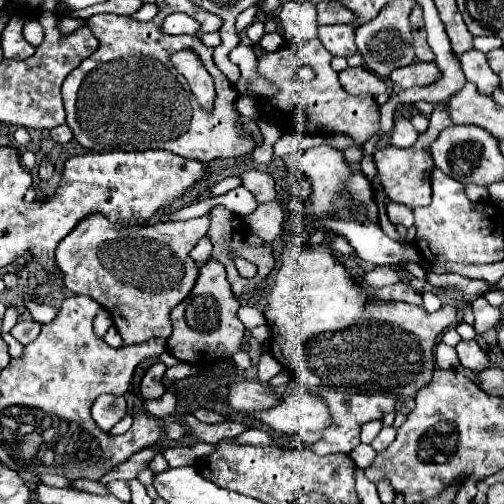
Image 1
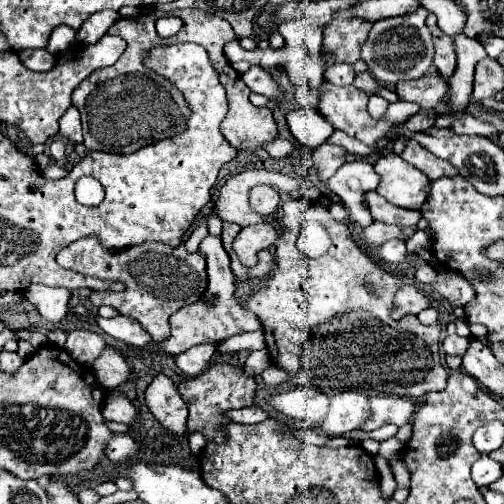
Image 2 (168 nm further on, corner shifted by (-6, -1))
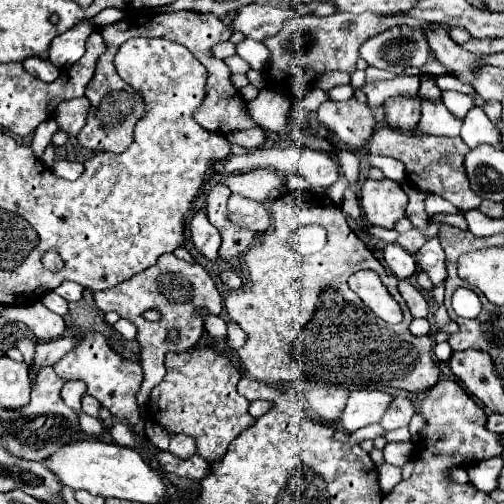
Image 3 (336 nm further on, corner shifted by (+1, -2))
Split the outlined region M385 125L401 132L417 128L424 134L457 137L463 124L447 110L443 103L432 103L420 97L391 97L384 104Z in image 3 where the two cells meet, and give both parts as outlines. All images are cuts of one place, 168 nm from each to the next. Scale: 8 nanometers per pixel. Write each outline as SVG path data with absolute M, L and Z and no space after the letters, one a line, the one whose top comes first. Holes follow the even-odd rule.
M400 96L387 99L384 104L387 117L385 125L401 132L413 132L422 117L422 100L420 97Z
M427 99L422 100L422 117L416 128L424 134L457 137L460 135L462 124L463 120L454 117L443 103L432 103Z

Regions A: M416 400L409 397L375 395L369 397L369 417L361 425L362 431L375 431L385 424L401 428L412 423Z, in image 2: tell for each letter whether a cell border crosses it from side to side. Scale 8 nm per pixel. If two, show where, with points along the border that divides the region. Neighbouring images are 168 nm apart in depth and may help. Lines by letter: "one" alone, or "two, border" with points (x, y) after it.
A: one

